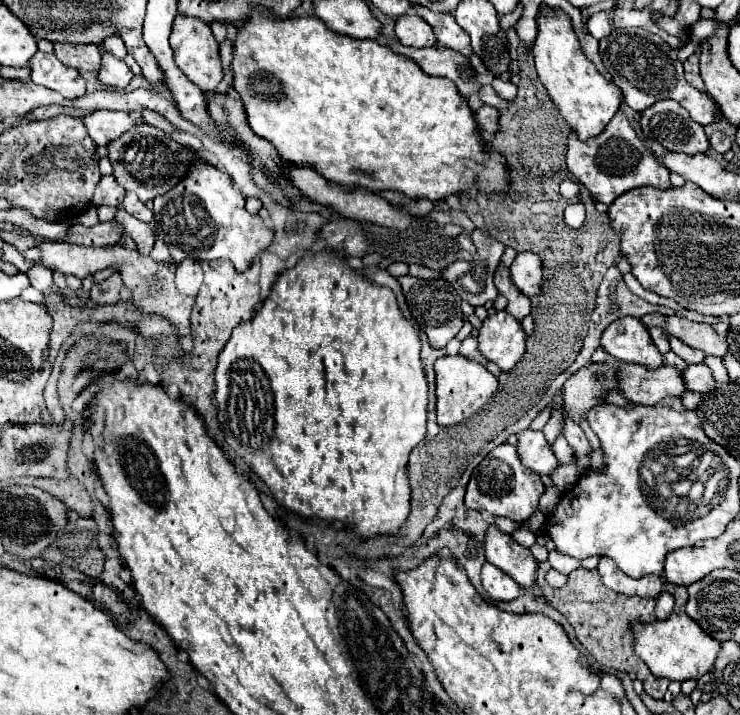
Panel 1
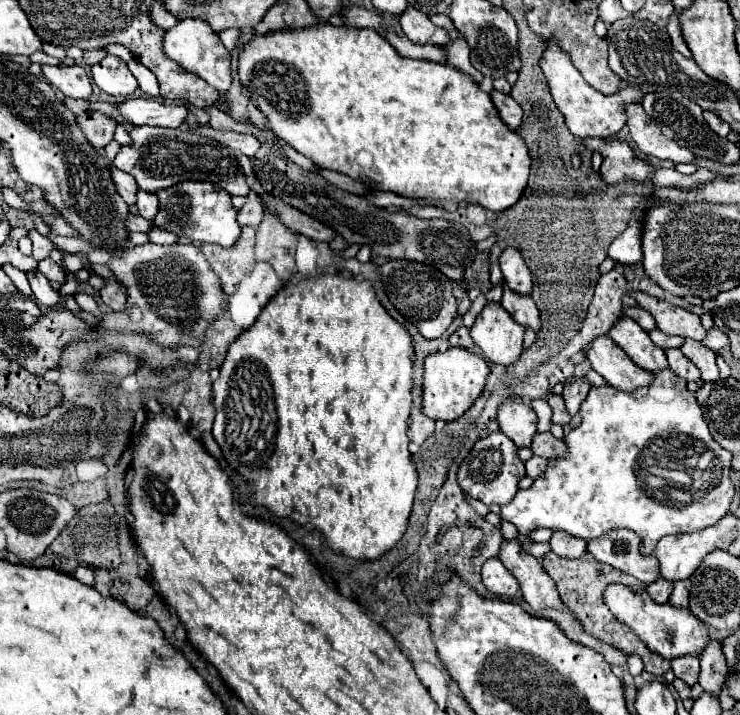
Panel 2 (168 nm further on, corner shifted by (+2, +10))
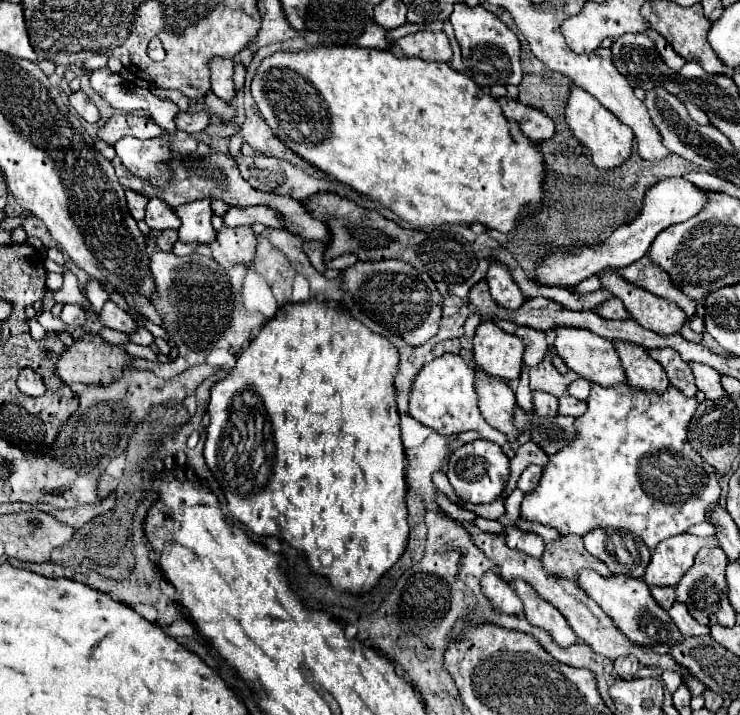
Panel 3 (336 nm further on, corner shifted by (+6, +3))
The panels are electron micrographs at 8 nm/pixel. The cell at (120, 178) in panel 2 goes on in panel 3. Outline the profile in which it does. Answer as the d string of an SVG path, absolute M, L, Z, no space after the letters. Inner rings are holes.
M128 189L128 191L126 191L126 201L128 201L130 215L132 215L136 221L144 219L144 209L146 209L148 199L146 199L146 197L140 197L140 193L132 193L132 191Z

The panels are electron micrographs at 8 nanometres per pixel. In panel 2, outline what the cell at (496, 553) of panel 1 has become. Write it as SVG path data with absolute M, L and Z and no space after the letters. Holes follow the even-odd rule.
M504 540L498 558L518 580L522 598L532 606L532 610L544 610L544 608L568 610L566 604L560 600L552 578L544 572L542 564L534 556L522 550L518 540L510 542Z

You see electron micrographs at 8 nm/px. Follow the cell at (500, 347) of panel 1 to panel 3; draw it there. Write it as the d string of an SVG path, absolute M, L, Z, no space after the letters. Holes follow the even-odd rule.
M482 321L476 327L472 343L474 361L488 375L508 381L520 377L524 353L524 341L520 337L504 333L492 321Z

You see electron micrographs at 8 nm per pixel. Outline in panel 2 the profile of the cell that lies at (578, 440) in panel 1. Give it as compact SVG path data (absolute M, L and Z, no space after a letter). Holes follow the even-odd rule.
M548 394L546 400L548 400L550 408L552 408L552 422L554 422L554 424L560 424L560 426L568 426L570 414L568 414L568 410L566 410L566 406L564 406L562 396L558 396L558 394Z

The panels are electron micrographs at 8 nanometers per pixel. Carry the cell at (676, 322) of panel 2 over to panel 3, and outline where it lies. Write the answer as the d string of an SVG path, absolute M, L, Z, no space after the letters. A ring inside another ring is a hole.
M606 271L604 275L600 275L600 281L604 289L612 291L618 299L622 299L624 307L632 313L634 321L638 321L642 327L654 333L660 333L660 335L680 333L684 323L688 321L686 313L674 303L624 281L620 275L612 271Z

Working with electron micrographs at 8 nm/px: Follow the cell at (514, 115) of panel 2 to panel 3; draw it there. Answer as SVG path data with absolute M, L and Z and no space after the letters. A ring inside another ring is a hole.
M500 97L498 103L502 107L504 117L508 117L510 121L516 121L520 125L522 133L532 143L538 143L538 141L544 141L544 139L552 137L554 123L542 111L526 107L526 105L522 105L522 103L514 101L514 99L506 99L506 97Z

